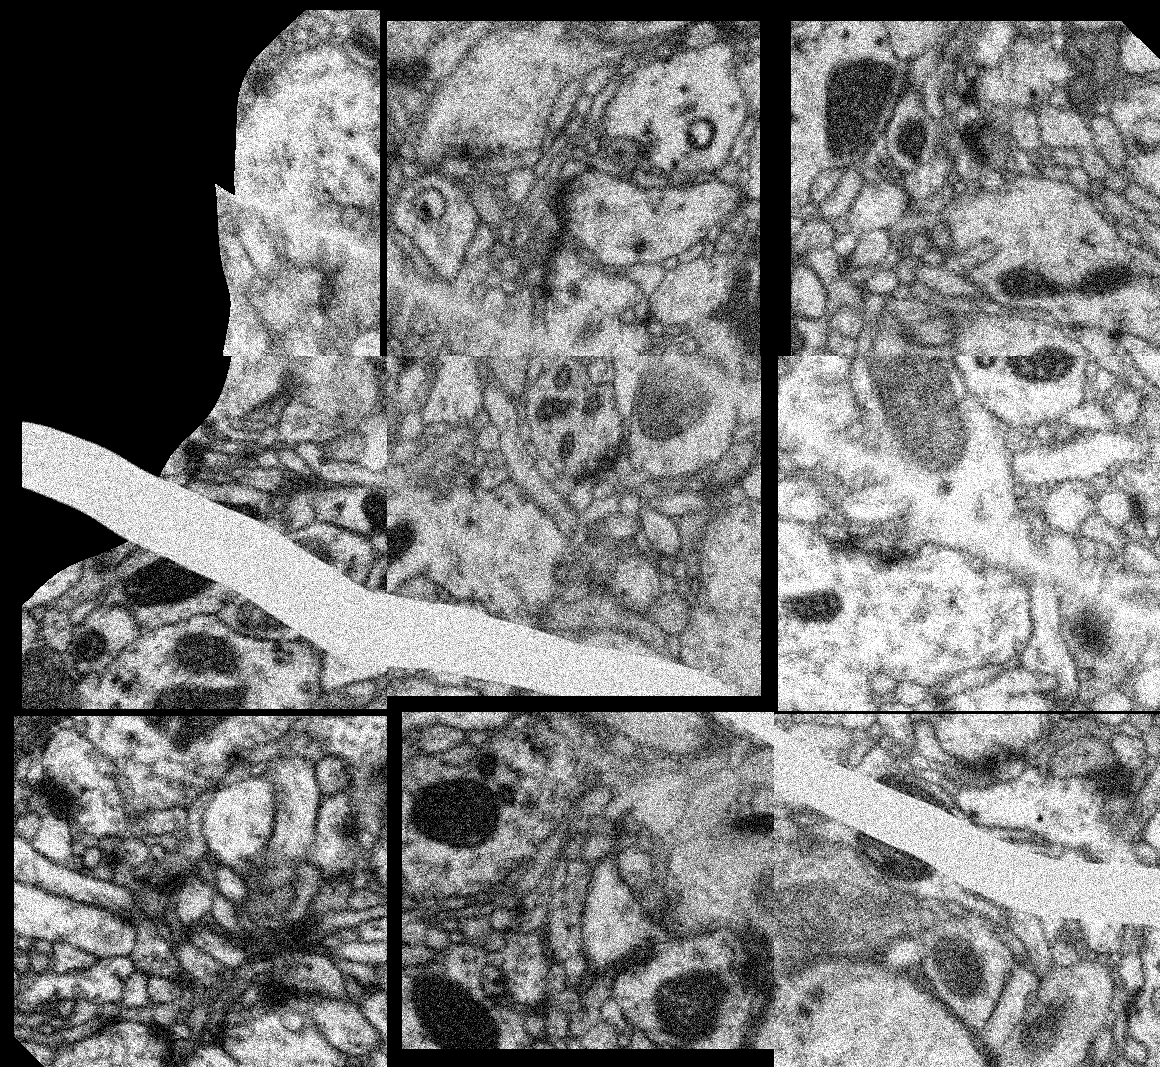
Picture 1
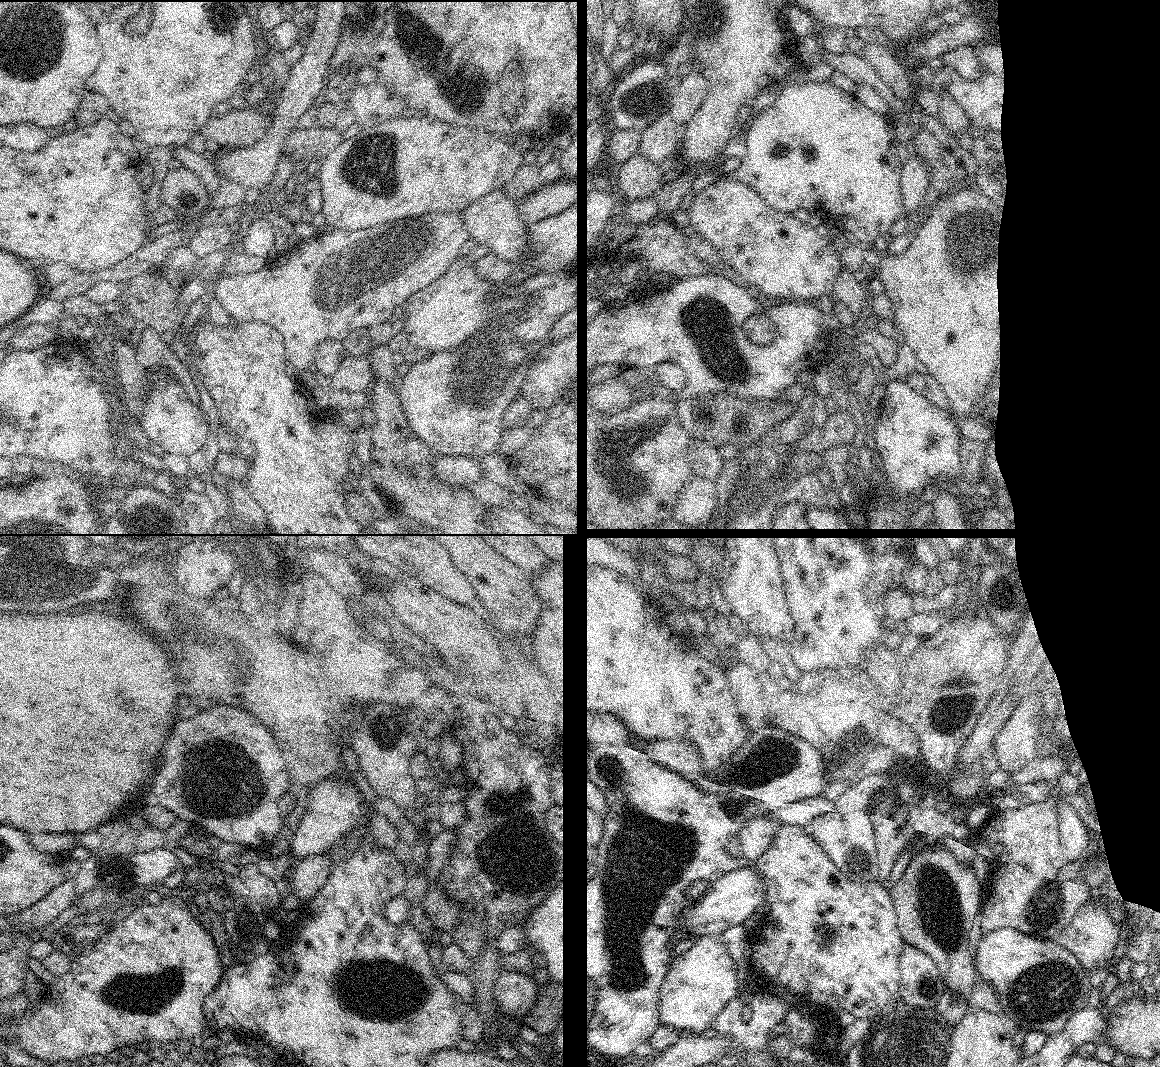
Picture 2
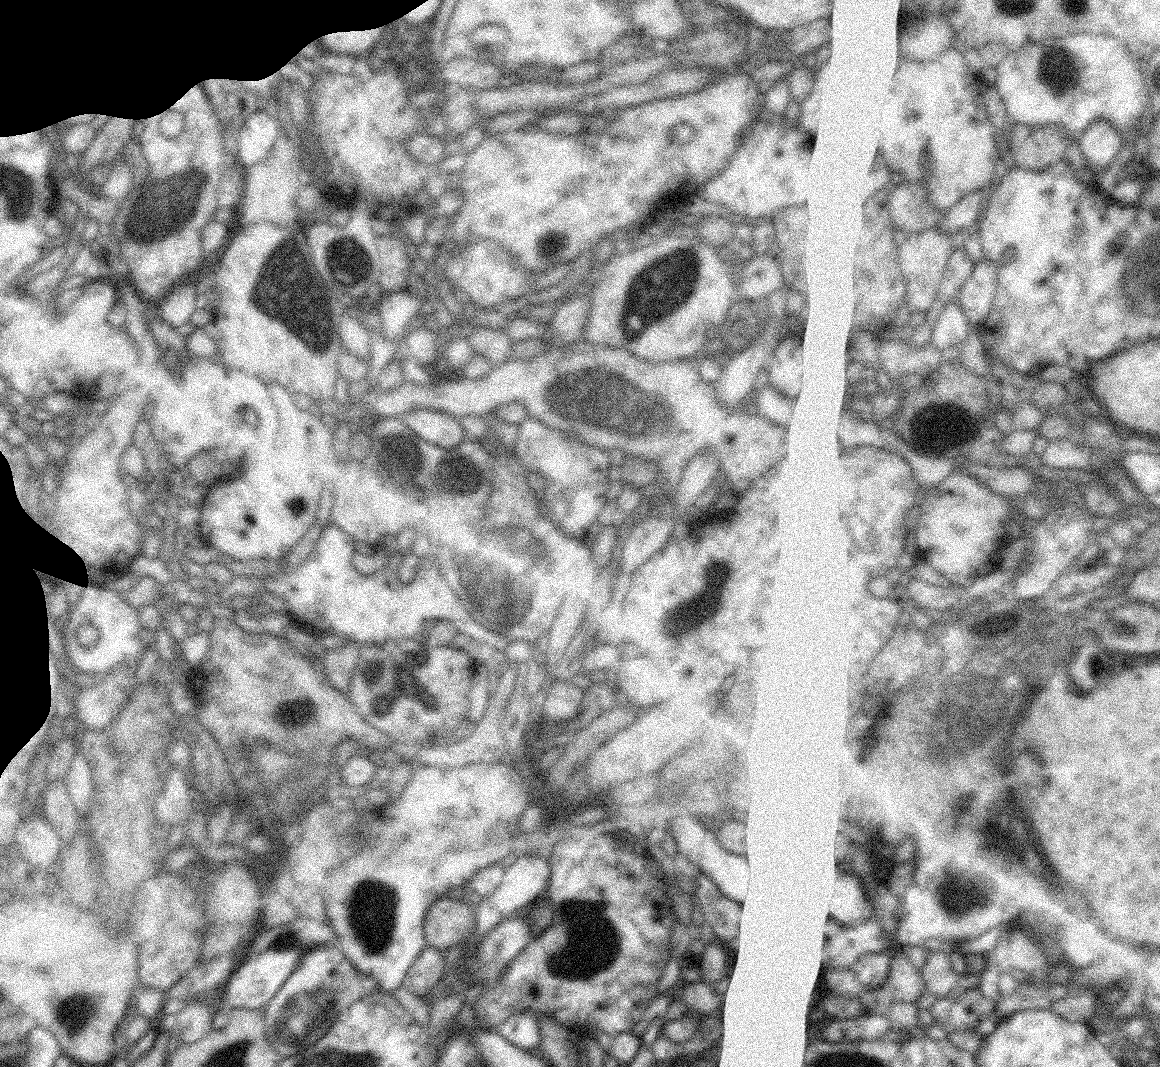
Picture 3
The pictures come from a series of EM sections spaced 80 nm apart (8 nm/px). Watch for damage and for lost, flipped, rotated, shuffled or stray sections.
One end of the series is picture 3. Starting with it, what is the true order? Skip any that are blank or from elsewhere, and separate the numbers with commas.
3, 1, 2

